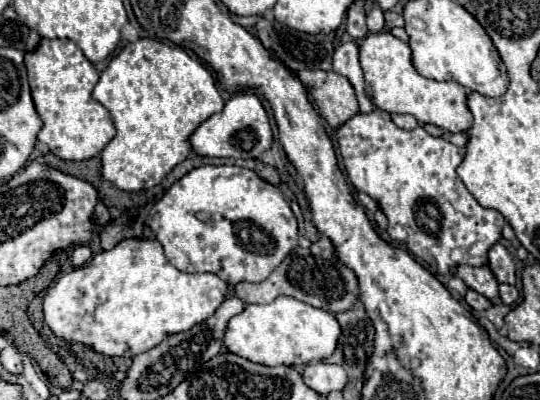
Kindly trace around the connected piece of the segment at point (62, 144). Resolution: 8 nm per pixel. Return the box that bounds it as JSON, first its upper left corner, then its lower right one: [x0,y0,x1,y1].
[25,39,115,161]

